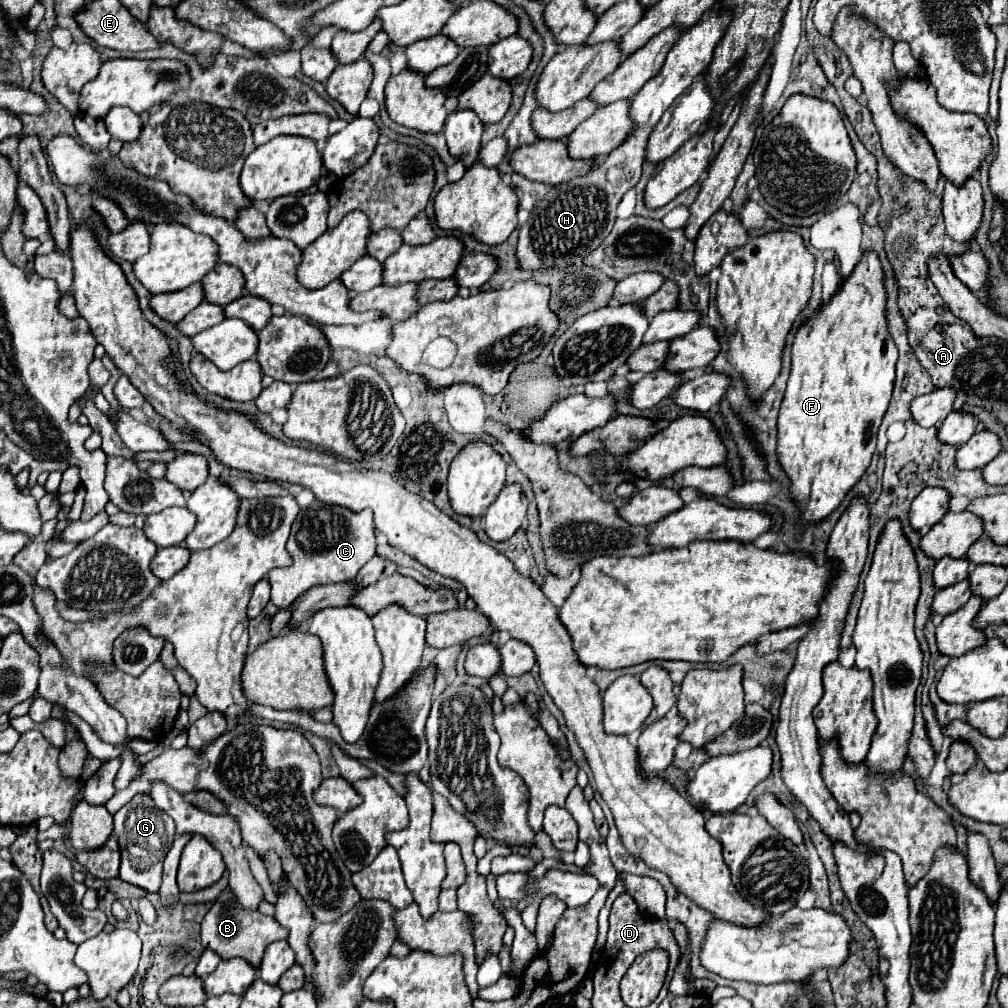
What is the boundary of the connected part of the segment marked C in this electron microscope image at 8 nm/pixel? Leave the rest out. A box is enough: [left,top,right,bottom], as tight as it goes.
[267,500,375,608]

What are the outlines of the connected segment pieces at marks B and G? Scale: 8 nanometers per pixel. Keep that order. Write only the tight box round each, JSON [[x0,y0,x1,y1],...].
[[201,888,287,968],[115,796,175,892]]

